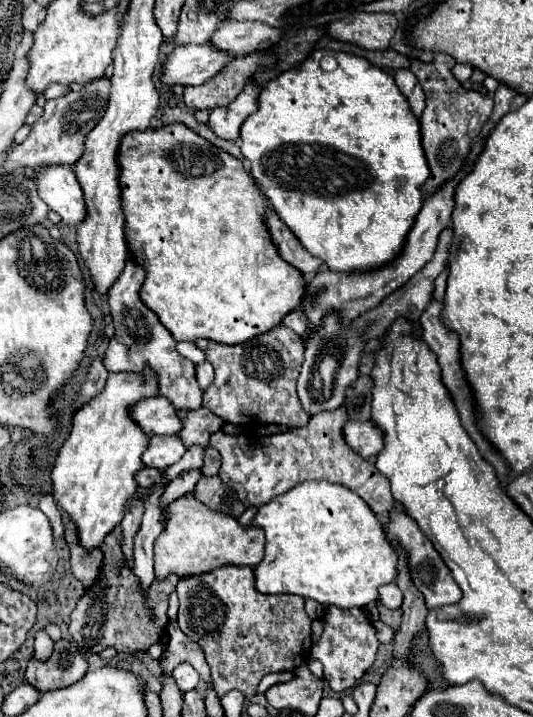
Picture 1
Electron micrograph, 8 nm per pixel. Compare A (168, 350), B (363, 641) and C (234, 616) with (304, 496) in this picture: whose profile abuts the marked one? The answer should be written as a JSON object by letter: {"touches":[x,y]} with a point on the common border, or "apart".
{"A":"apart","B":{"touches":[344,608]},"C":{"touches":[272,593]}}

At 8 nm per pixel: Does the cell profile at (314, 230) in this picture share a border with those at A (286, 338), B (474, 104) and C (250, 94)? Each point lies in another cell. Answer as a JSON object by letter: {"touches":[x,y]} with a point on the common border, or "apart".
{"A":"apart","B":{"touches":[425,156]},"C":{"touches":[250,113]}}

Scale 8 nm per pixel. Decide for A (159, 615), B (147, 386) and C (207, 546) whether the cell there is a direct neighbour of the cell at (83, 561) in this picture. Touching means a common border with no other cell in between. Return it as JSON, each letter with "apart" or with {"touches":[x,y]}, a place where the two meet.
{"A":{"touches":[99,570]},"B":{"touches":[77,529]},"C":"apart"}

